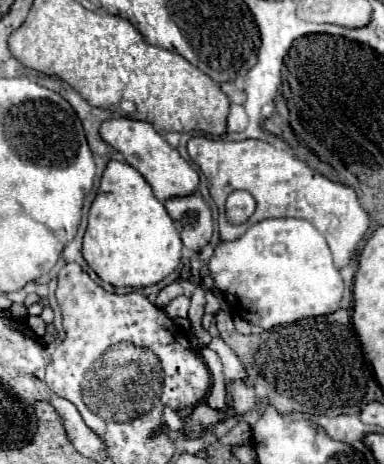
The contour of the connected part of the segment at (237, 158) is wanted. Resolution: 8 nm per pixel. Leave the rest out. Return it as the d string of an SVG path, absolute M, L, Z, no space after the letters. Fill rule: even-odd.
M193 137L187 143L187 151L191 161L203 171L209 181L209 193L219 209L219 233L223 241L233 241L241 237L251 225L271 217L299 217L311 221L327 239L329 249L337 267L349 263L357 243L363 239L367 231L367 213L357 201L357 195L351 187L333 183L321 173L313 171L299 155L292 152L293 145L288 145L288 151L277 151L273 145L257 139L245 141L213 141L207 137ZM235 189L249 191L257 201L257 211L243 225L233 225L225 219L225 199Z

